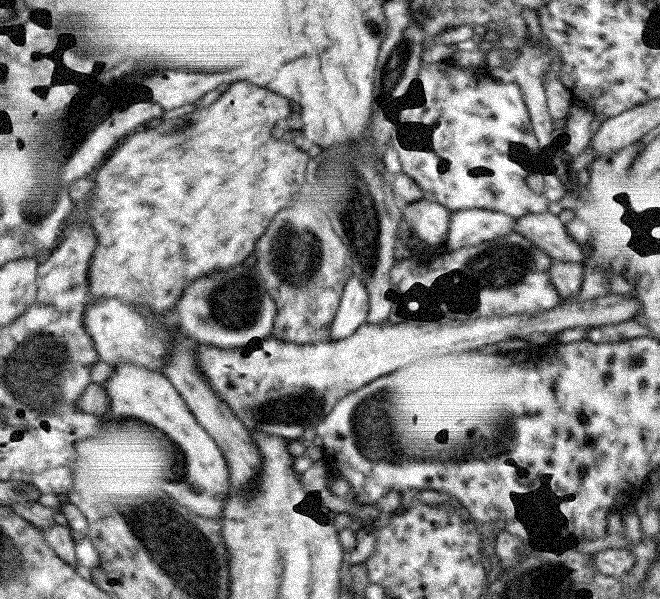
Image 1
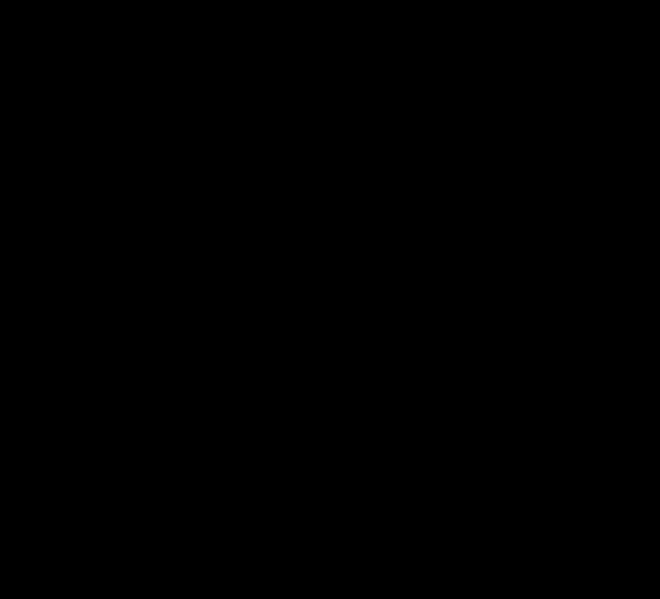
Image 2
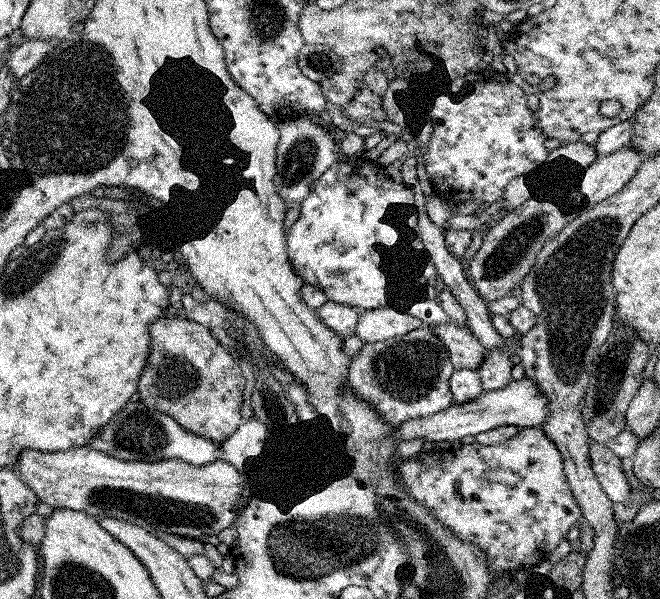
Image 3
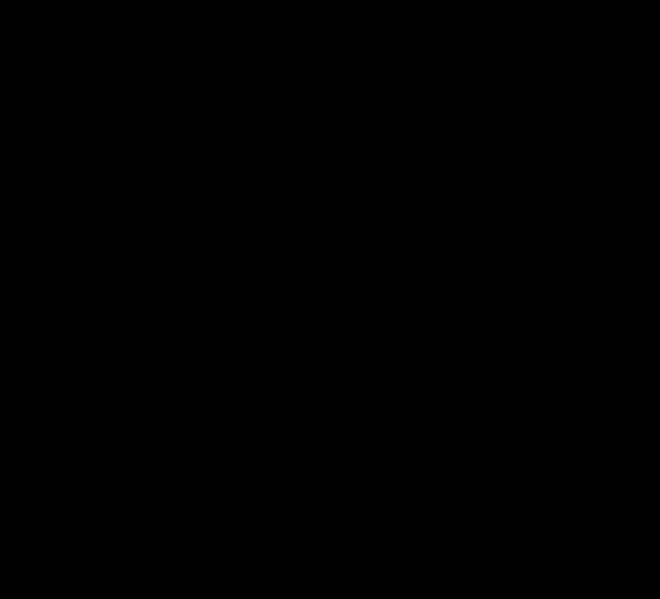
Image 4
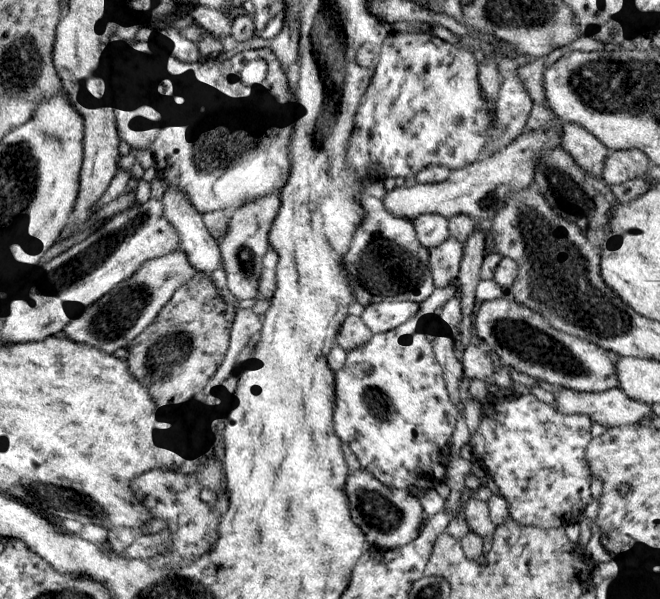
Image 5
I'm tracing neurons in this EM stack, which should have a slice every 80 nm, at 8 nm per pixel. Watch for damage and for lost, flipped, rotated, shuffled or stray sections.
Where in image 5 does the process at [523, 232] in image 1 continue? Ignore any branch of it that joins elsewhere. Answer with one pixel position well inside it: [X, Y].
[444, 260]

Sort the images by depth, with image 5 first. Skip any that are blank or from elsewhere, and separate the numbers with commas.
5, 3, 1

